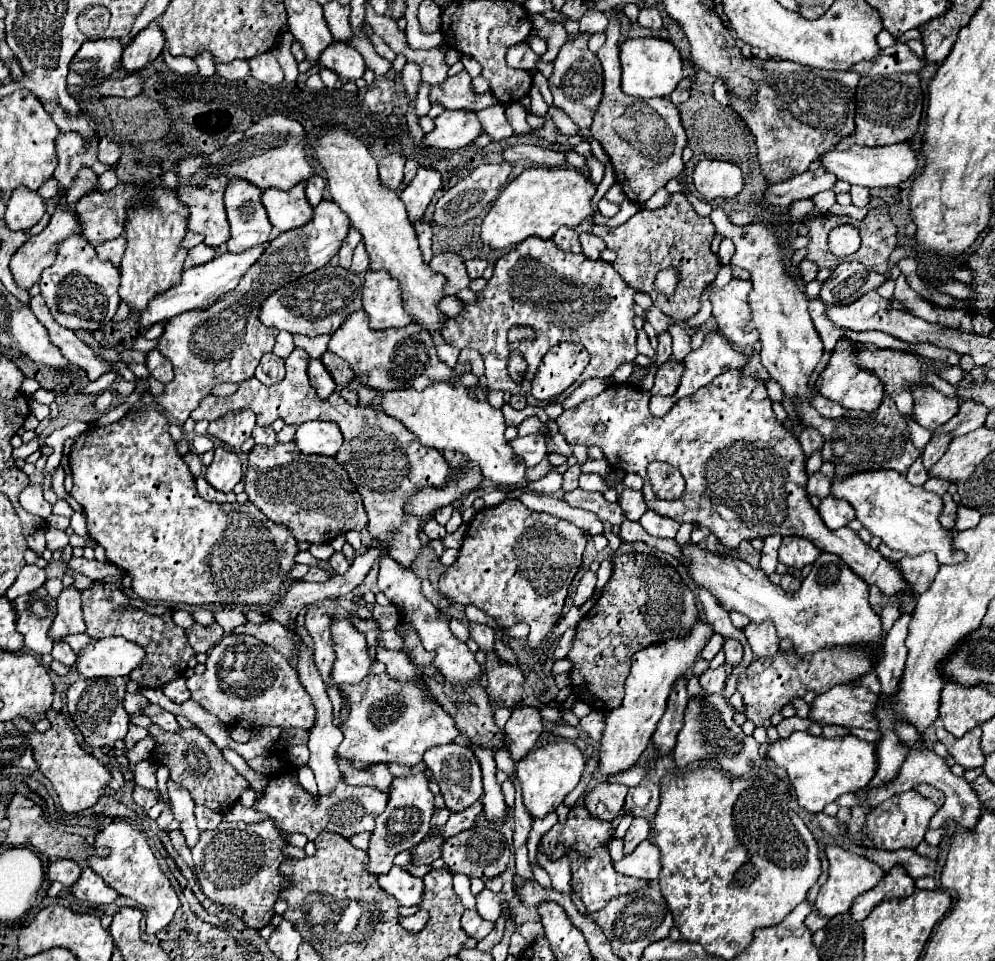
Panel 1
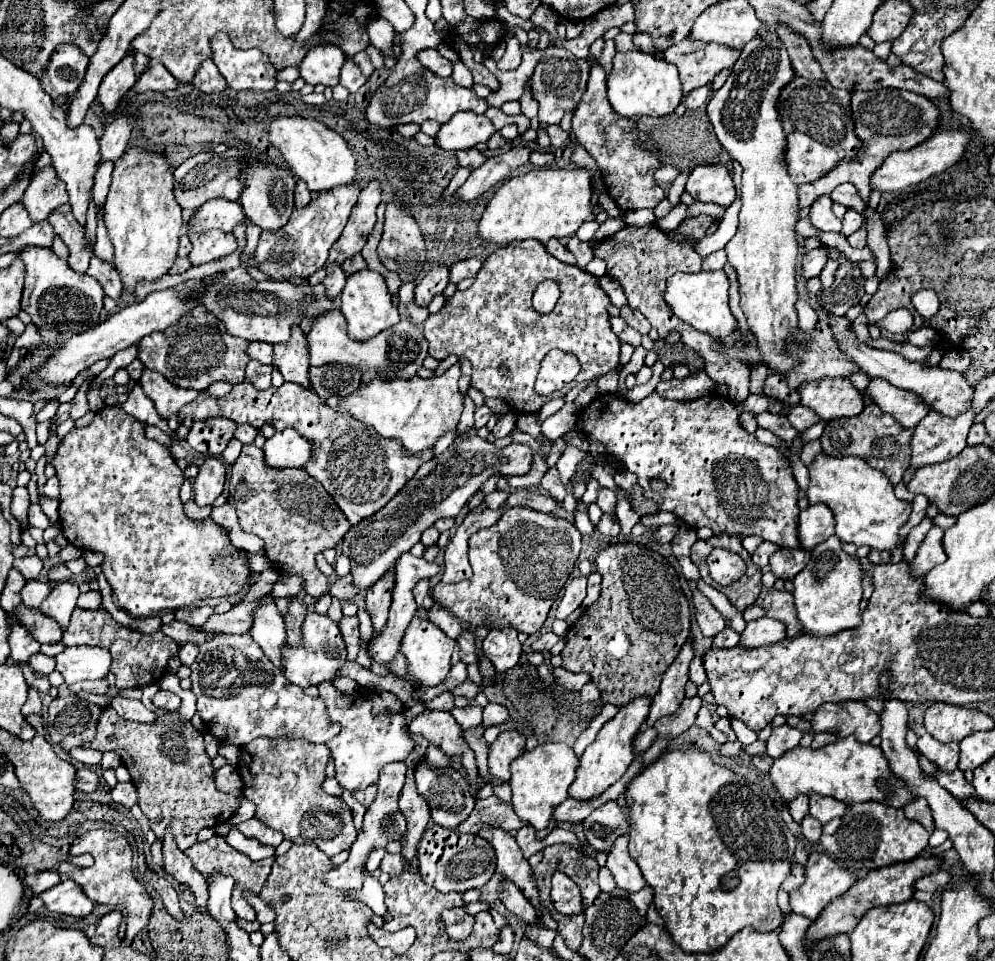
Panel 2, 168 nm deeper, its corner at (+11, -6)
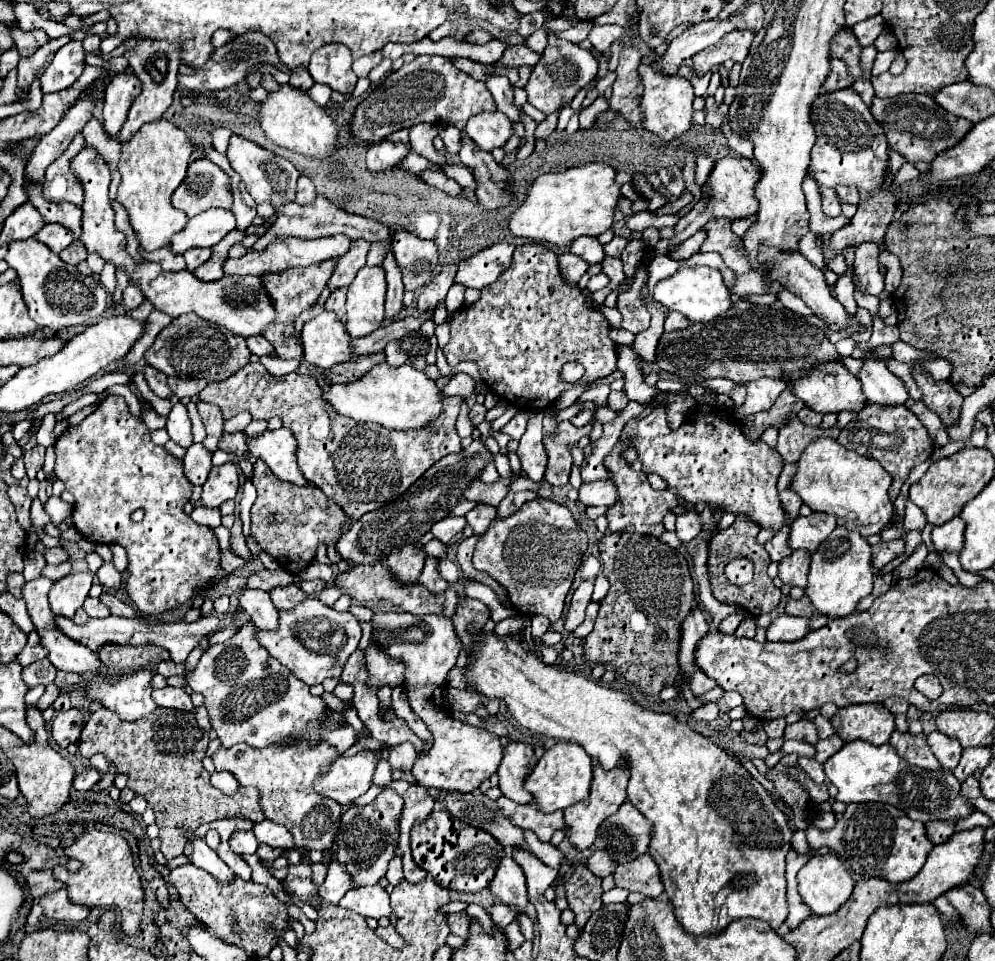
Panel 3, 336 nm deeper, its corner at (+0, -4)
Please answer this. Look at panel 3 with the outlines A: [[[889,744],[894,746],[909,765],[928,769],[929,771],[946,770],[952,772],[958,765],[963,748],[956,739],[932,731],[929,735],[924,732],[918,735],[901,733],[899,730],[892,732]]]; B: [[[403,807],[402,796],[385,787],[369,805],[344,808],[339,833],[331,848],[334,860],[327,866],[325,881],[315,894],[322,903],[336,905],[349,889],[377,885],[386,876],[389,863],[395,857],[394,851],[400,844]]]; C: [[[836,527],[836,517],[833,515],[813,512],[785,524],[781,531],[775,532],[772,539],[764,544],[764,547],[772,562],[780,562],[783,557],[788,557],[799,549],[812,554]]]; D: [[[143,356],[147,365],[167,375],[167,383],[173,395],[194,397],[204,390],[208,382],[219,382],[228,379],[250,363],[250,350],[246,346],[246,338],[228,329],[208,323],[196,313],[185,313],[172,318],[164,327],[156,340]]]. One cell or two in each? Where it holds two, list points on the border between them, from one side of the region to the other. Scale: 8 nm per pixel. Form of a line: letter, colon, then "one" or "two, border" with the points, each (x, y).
A: two, border (927, 736), (926, 742), (932, 754), (939, 762), (941, 769)
B: two, border (334, 860), (345, 867), (353, 887)
C: two, border (789, 523), (787, 545), (792, 551)
D: two, border (167, 376), (200, 378), (209, 381)

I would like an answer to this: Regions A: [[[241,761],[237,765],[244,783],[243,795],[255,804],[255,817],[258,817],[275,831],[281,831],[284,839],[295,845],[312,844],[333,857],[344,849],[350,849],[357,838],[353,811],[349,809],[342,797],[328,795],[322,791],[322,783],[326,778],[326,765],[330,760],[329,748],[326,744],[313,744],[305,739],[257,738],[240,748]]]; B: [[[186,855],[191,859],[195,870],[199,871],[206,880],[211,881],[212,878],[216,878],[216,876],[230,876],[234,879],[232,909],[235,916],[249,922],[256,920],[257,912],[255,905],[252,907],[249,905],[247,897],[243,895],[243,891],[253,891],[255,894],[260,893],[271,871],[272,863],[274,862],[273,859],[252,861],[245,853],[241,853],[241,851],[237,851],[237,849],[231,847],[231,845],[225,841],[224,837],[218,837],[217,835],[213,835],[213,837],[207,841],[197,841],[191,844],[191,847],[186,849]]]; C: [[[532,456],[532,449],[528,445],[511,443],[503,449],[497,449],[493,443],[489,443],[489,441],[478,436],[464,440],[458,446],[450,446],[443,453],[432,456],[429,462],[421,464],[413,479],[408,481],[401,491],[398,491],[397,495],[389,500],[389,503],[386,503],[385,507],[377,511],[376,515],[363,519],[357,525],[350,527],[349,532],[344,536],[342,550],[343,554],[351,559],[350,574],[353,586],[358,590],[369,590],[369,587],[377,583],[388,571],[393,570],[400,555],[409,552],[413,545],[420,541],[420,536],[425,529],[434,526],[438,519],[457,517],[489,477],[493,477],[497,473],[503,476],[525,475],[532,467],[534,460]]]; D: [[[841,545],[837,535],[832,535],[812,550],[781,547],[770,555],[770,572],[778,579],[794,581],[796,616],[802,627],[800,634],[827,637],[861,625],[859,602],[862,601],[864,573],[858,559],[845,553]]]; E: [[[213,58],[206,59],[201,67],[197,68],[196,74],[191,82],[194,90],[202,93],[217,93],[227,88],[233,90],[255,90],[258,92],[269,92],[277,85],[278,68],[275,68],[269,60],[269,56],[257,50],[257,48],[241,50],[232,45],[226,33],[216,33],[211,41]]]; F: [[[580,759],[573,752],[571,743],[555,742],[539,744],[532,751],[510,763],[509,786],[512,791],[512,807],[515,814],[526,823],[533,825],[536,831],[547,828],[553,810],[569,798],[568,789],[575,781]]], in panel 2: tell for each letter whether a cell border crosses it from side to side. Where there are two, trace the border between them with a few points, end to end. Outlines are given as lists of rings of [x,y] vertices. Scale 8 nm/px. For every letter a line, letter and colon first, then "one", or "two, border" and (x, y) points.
A: one
B: one
C: one
D: two, border (810, 550), (808, 561), (793, 580)
E: two, border (212, 59), (220, 73), (228, 87)
F: one

